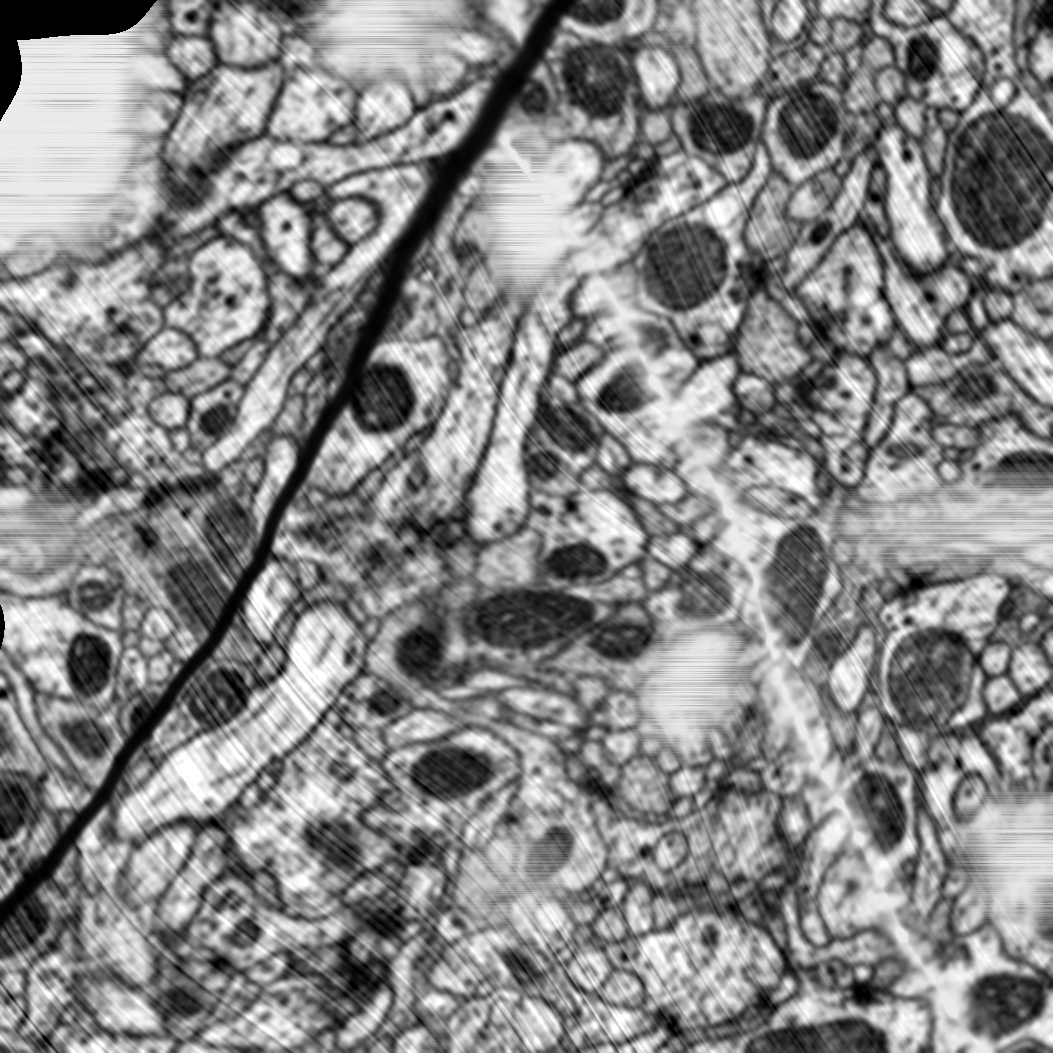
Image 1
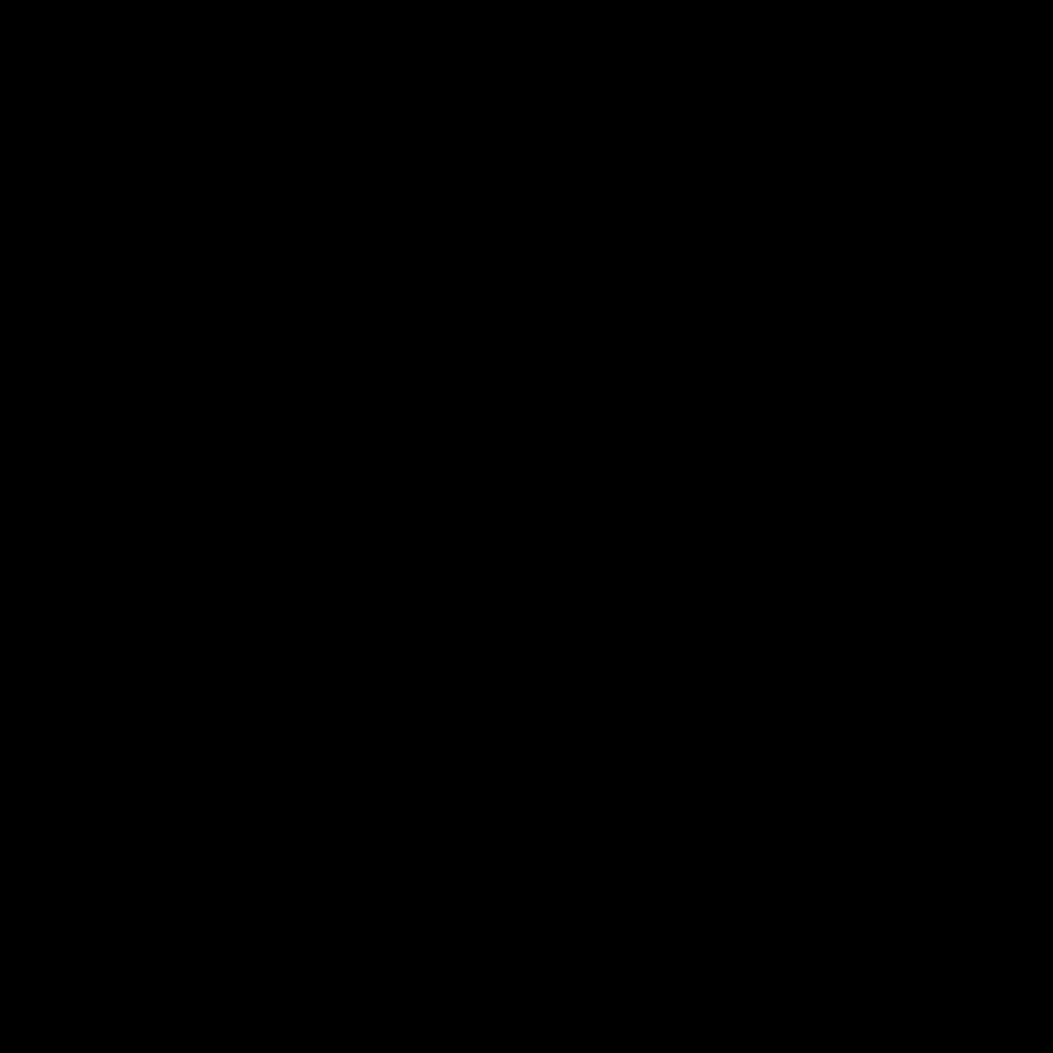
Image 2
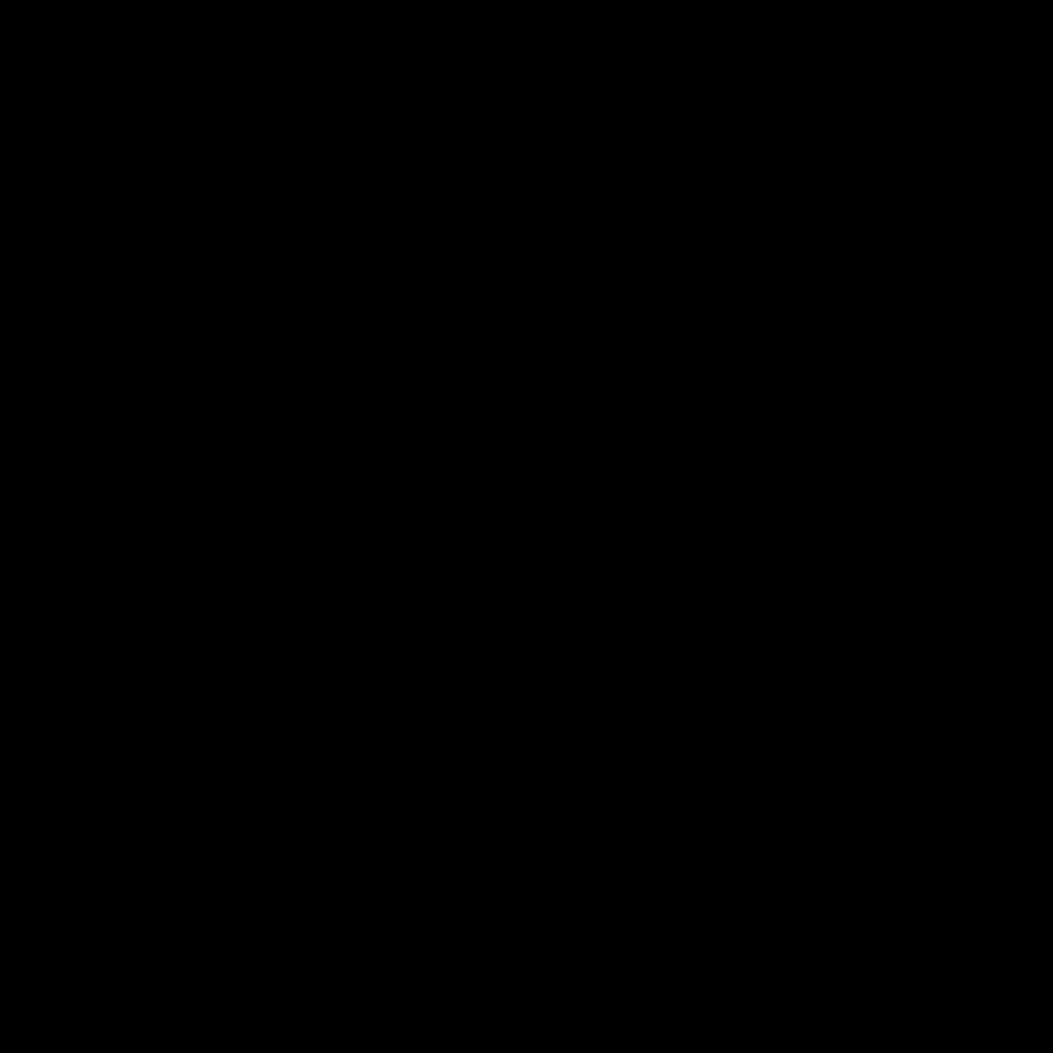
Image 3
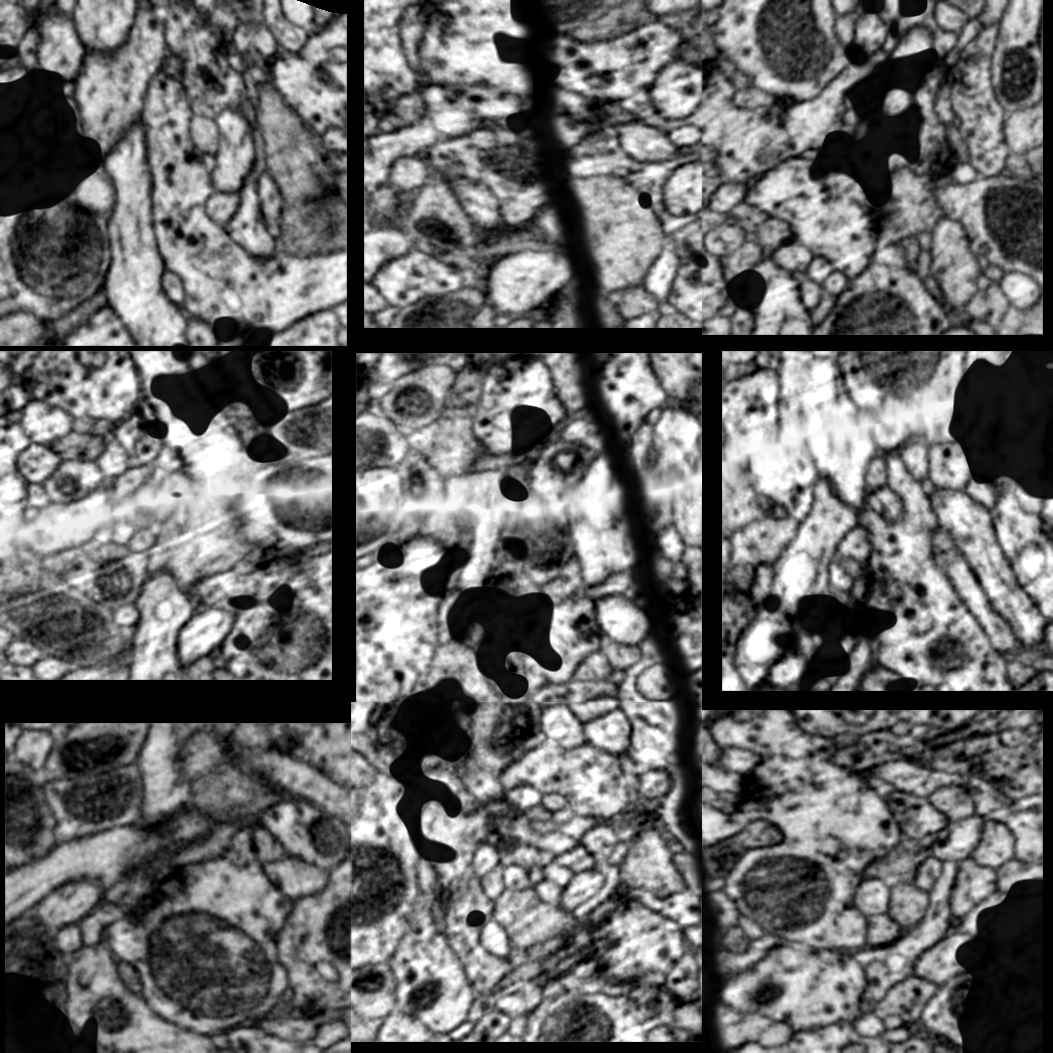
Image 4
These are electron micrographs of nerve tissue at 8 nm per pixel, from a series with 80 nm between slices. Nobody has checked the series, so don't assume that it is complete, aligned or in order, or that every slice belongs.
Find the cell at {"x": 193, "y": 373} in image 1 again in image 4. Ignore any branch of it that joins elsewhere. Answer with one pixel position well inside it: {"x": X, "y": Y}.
{"x": 78, "y": 446}

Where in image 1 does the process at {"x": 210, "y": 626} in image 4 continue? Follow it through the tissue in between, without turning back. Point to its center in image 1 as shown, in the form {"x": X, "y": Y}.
{"x": 267, "y": 597}

